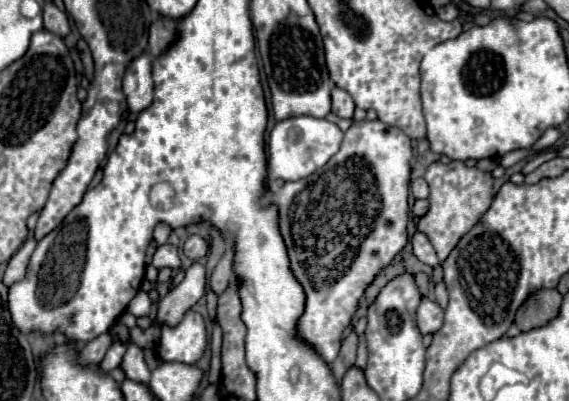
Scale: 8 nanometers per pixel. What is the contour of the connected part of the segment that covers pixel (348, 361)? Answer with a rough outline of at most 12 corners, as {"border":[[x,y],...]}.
{"border":[[352,331],[330,371],[340,385],[356,361],[358,335]]}

